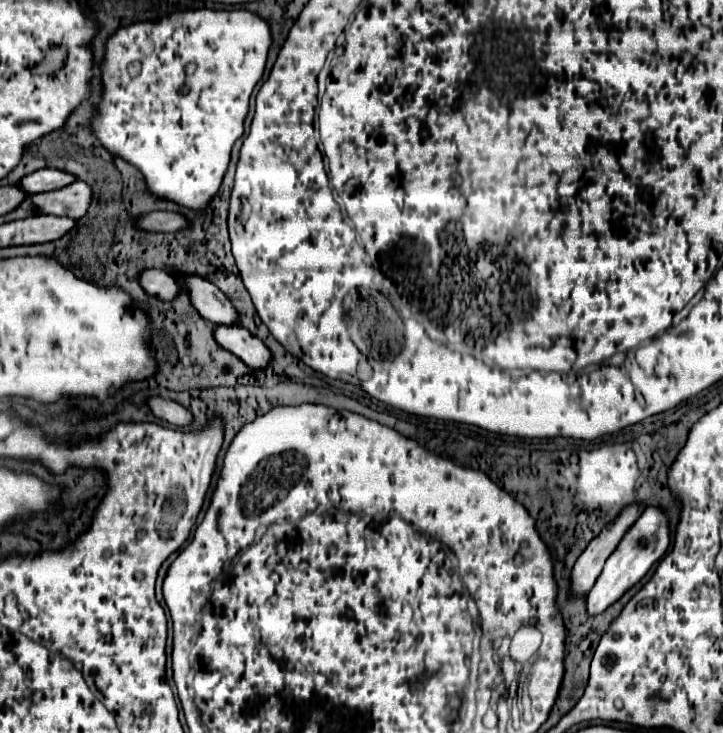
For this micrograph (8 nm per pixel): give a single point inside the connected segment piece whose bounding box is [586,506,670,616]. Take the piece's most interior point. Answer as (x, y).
(646, 542)

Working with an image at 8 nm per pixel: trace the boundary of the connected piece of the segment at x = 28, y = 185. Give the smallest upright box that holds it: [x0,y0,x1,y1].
[20,168,76,194]

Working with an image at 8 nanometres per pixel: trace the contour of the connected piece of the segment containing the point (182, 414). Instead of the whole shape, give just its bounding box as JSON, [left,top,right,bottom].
[150,398,194,428]

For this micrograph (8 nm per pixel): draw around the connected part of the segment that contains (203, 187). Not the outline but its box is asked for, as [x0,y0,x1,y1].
[92,10,270,210]

